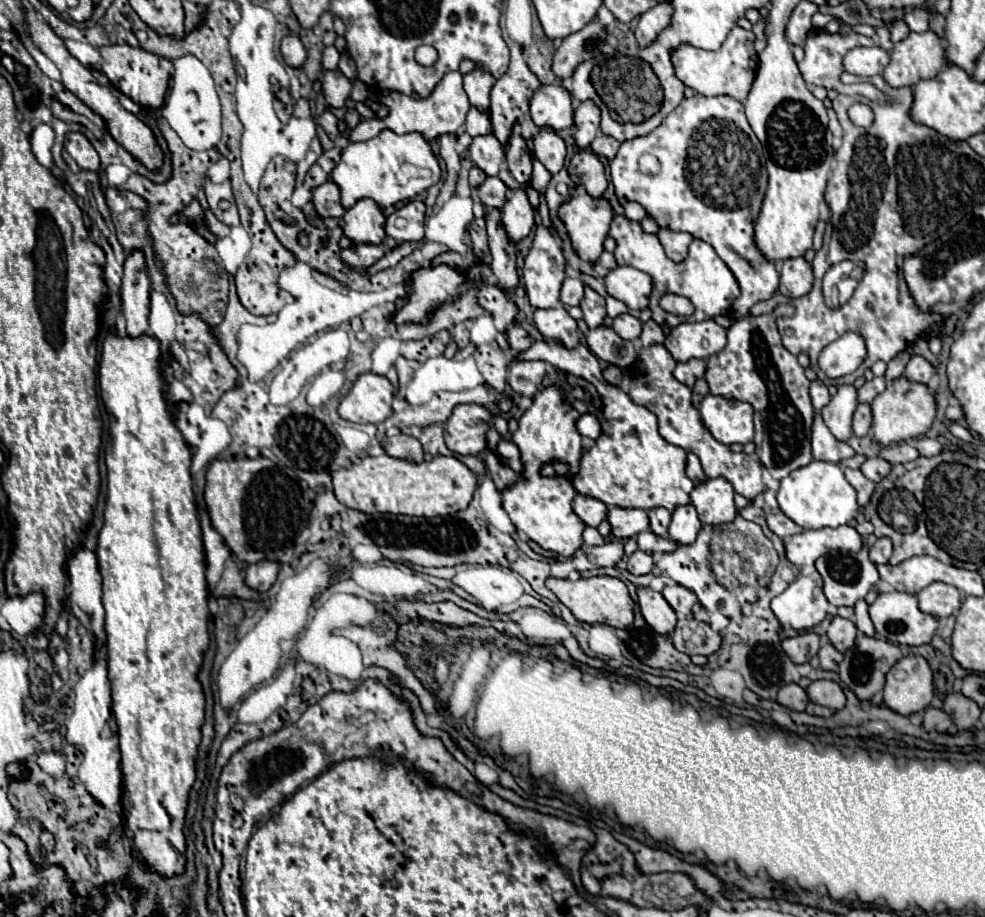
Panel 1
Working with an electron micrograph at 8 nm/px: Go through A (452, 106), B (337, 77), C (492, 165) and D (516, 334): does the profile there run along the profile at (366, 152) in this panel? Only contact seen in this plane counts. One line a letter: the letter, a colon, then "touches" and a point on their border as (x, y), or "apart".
A: touches (394, 133)
B: apart
C: apart
D: apart

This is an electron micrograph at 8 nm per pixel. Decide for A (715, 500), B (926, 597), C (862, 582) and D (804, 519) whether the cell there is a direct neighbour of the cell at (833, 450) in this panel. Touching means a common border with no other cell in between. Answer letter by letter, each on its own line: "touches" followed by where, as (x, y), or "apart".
A: apart
B: apart
C: apart
D: touches (826, 461)

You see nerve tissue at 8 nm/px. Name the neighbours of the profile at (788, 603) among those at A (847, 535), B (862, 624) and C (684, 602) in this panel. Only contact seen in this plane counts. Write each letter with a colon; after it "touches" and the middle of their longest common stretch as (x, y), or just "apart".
A: touches (806, 575)
B: apart
C: apart

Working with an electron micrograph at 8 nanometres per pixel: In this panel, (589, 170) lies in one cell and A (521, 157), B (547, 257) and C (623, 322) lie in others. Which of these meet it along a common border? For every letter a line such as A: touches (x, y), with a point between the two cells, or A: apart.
A: apart
B: apart
C: apart

